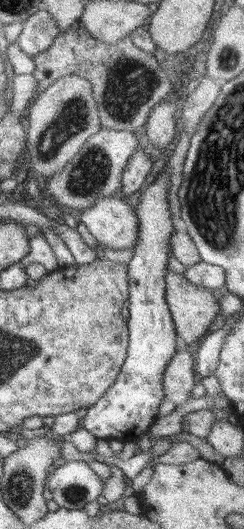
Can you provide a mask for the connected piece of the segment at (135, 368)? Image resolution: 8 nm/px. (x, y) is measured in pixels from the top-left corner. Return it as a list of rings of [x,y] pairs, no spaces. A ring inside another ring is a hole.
[[[162,171],[139,198],[135,213],[138,219],[138,238],[133,257],[127,262],[130,316],[128,316],[128,349],[126,359],[114,384],[87,409],[84,429],[97,439],[120,442],[137,440],[158,418],[160,402],[165,397],[162,379],[168,361],[178,352],[180,342],[176,335],[171,312],[165,300],[165,278],[169,266],[169,244],[174,232],[169,207],[171,176]]]

